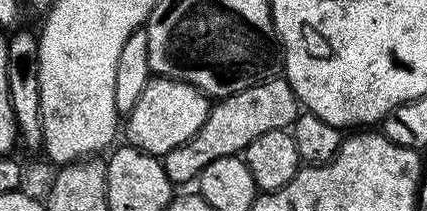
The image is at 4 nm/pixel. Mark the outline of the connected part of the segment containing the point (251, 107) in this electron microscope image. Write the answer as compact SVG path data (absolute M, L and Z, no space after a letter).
M285 77L263 79L253 83L240 93L232 93L227 99L217 100L196 134L161 156L164 173L168 173L171 183L175 185L193 184L198 174L208 169L208 165L212 165L212 161L229 155L241 156L246 147L252 145L256 137L260 137L260 133L289 128L299 114L300 104L292 85Z

